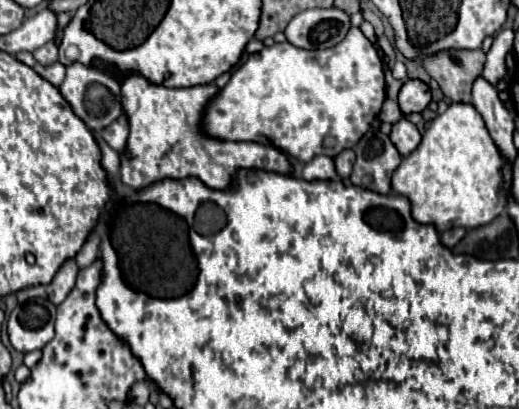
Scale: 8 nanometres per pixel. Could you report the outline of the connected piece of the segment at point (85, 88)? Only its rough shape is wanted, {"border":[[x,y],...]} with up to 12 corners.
{"border":[[81,63],[59,87],[93,131],[121,113],[119,83]]}

